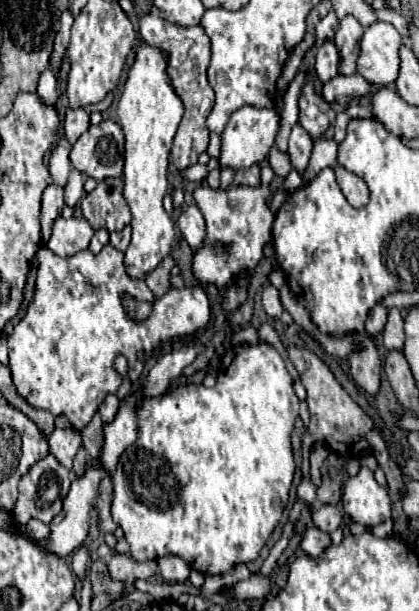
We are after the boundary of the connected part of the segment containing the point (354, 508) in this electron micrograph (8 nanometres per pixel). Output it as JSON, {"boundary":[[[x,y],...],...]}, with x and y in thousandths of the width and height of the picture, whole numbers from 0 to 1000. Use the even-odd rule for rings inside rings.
{"boundary":[[[862,764],[847,781],[828,784],[828,791],[819,797],[819,817],[814,817],[814,823],[819,823],[819,836],[838,846],[838,853],[876,859],[876,863],[905,859],[905,856],[914,856],[919,849],[933,846],[933,820],[928,820],[924,800],[909,797],[895,787],[890,774],[876,764]]]}

